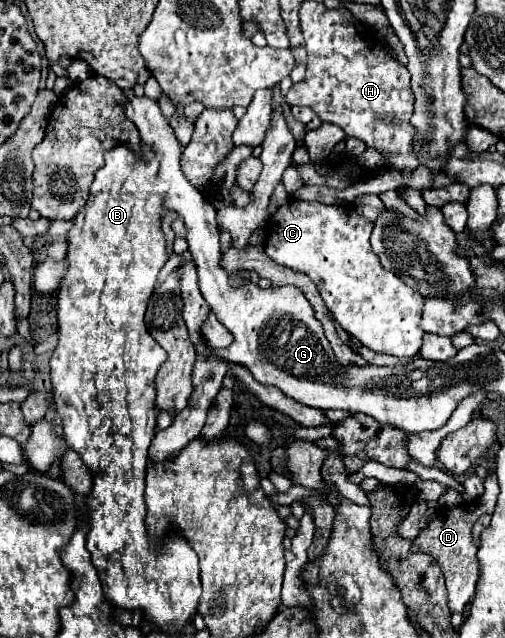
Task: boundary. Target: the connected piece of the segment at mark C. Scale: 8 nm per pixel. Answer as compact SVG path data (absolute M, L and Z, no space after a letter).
M288 200L268 218L266 254L276 264L310 276L344 332L376 352L414 358L424 336L418 326L424 298L410 290L396 274L382 268L372 252L370 234L372 222L360 216L354 206Z

